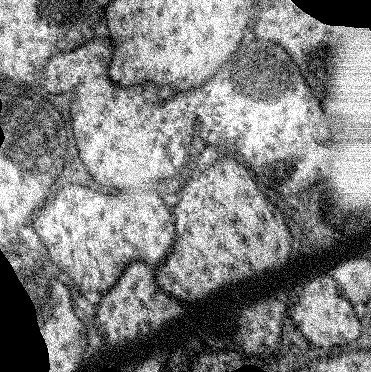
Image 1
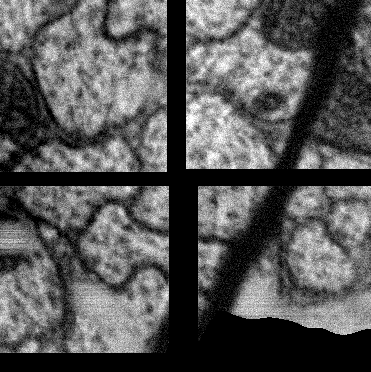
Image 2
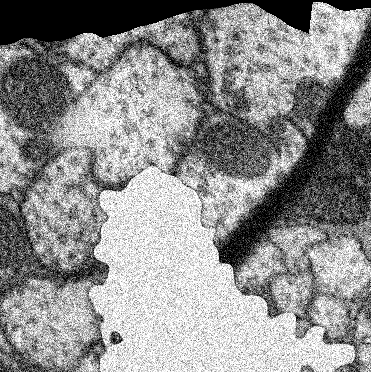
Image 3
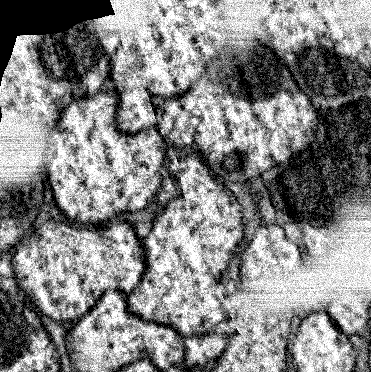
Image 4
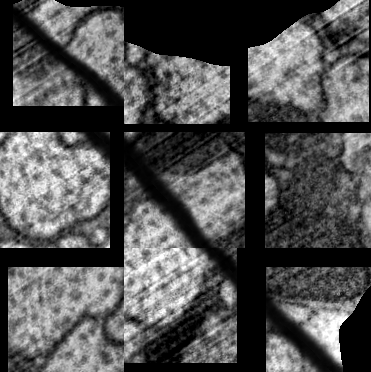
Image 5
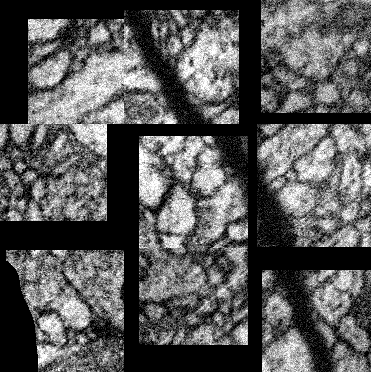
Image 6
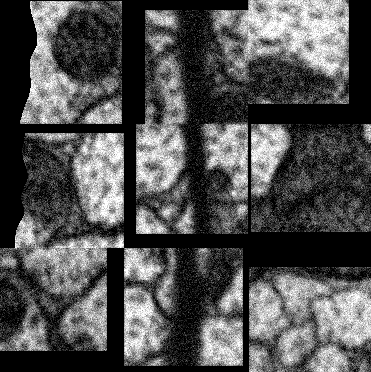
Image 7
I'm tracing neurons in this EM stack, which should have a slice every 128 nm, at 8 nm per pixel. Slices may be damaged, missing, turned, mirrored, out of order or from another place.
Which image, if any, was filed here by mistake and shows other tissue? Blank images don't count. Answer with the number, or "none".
6

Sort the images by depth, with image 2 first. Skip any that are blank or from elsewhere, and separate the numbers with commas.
2, 1, 4, 5, 7, 3

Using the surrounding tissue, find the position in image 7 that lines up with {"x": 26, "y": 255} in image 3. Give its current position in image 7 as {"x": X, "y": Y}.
{"x": 66, "y": 216}

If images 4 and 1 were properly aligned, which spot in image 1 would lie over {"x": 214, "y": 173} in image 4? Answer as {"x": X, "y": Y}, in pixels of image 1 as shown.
{"x": 250, "y": 190}

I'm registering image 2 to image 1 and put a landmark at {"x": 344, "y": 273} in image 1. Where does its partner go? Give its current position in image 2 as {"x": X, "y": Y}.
{"x": 331, "y": 226}

